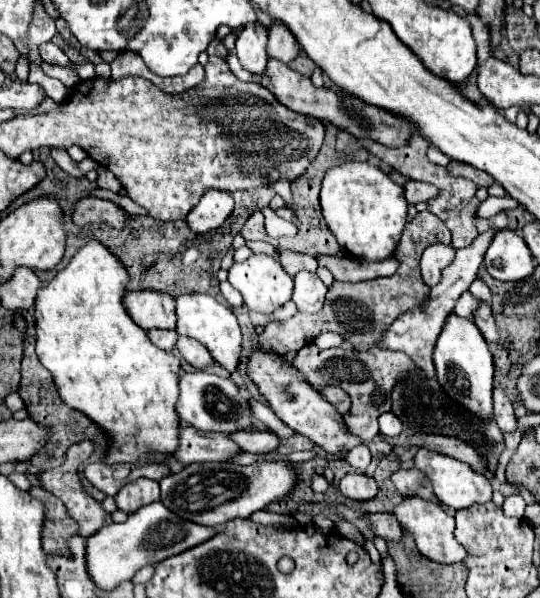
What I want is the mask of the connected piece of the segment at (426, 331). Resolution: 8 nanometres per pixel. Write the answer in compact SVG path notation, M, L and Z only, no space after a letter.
M490 227L486 233L480 233L480 237L476 237L476 241L460 251L456 251L456 259L452 261L452 265L448 265L444 271L442 271L442 281L430 289L430 295L426 299L426 305L420 305L418 309L410 309L406 313L402 313L394 323L392 323L392 329L388 329L378 347L384 347L384 349L394 349L394 351L402 351L406 353L420 369L425 373L428 379L434 378L436 373L434 363L432 363L432 353L434 353L434 345L444 329L444 323L448 319L448 315L452 313L454 305L456 305L456 299L468 291L470 283L476 279L476 273L478 273L478 267L484 259L484 253L492 241L496 233L496 227Z

